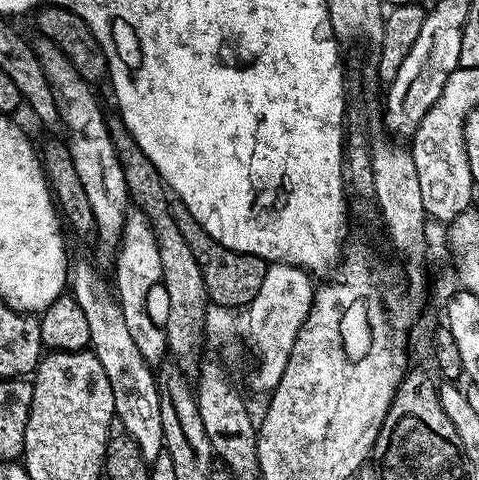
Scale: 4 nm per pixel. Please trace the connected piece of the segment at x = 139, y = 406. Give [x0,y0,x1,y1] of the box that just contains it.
[68,260,165,464]

